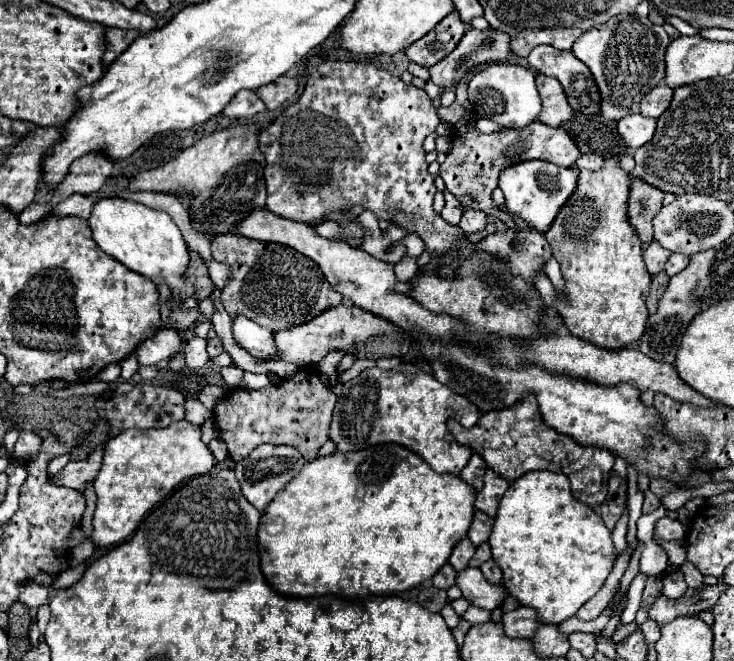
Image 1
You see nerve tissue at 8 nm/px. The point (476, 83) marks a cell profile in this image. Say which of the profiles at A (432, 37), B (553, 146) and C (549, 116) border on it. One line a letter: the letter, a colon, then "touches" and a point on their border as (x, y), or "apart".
A: apart
B: touches (469, 100)
C: touches (539, 97)

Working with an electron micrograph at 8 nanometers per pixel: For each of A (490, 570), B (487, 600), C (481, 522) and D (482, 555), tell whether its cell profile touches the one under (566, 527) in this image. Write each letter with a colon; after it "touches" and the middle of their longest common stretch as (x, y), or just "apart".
A: touches (500, 568)
B: touches (506, 588)
C: touches (491, 530)
D: touches (490, 549)

